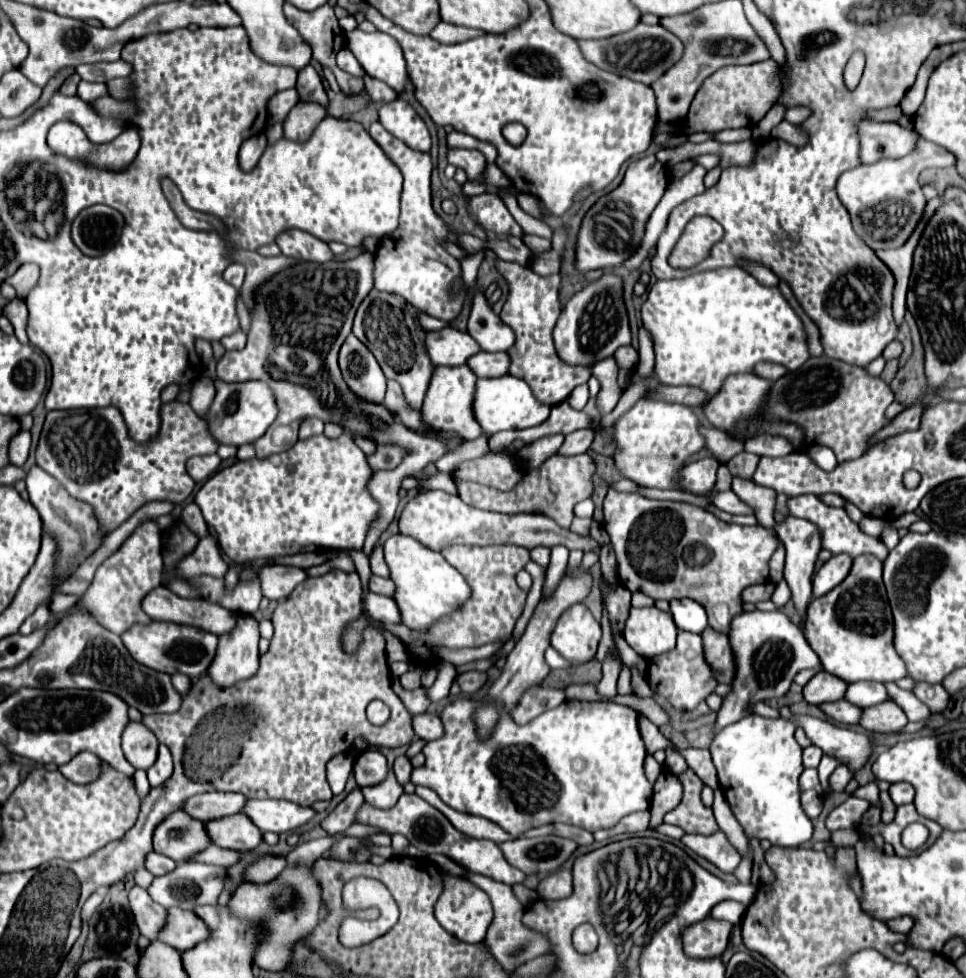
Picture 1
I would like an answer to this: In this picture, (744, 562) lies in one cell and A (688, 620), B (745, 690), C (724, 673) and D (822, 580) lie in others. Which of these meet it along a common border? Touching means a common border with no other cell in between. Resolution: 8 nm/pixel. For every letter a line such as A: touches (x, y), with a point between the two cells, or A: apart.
A: touches (698, 603)
B: touches (731, 621)
C: touches (717, 631)
D: apart

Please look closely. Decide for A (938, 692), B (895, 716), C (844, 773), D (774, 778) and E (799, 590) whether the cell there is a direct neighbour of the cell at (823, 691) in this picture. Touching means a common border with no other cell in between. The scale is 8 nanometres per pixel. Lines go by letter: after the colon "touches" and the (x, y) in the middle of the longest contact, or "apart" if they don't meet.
A: apart
B: apart
C: apart
D: apart
E: apart

